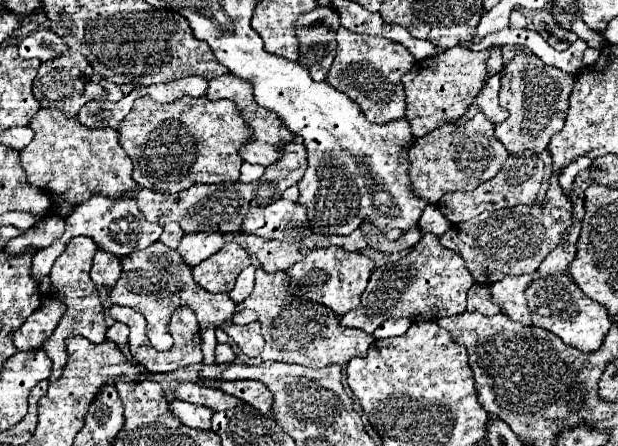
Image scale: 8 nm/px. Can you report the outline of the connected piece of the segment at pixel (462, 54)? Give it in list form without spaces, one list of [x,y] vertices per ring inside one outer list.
[[[455,46],[445,50],[437,58],[415,62],[413,70],[409,70],[401,80],[405,86],[405,102],[407,102],[405,116],[411,122],[415,138],[421,138],[433,132],[435,128],[447,122],[455,122],[469,110],[473,98],[479,94],[479,90],[487,80],[487,68],[485,68],[487,56],[489,56],[487,50],[473,52],[473,50]]]

